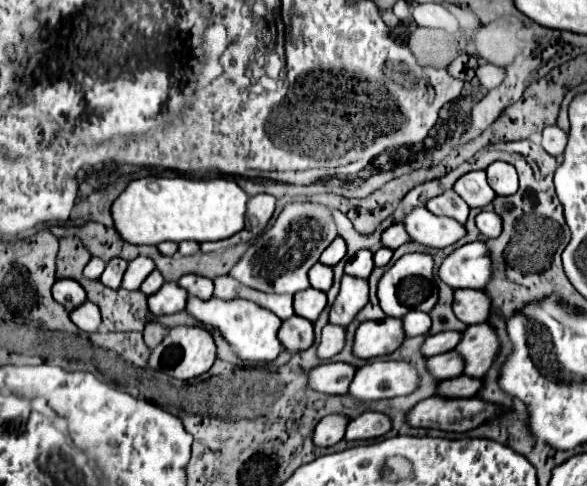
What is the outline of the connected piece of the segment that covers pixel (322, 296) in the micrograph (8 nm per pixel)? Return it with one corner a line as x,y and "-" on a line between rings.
304,289
300,293
294,295
294,311
296,315
308,319
308,321
316,321
318,315
324,311
326,307
326,293
318,291
318,289

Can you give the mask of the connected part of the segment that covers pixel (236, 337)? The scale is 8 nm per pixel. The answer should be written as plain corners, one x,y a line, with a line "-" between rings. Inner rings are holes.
188,297
186,311
190,315
194,315
200,323
214,327
234,347
236,355
244,361
274,361
282,351
282,343
278,339
278,329
282,325
282,321
256,303
250,303
246,299
200,301
198,297

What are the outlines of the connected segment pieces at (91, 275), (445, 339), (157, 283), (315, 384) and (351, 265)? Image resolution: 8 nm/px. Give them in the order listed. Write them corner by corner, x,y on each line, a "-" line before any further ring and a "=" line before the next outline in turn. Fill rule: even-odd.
92,257
92,259
90,259
90,263
84,267
84,277
86,277
86,279
98,279
98,277
102,275
104,267
106,267
106,263
104,263
104,261
100,261
100,259
=
446,331
446,333
438,333
438,335
428,335
426,341
420,345
420,351
424,357
432,357
432,355
440,355
446,351
452,351
456,347
456,341
460,341
460,333
456,331
=
154,269
154,271
144,279
144,283
140,285
140,291
142,291
144,295
154,295
154,293
160,291
162,285
164,285
164,277
160,275
158,269
=
324,363
308,371
308,387
326,395
344,395
356,369
348,363
=
360,249
348,263
346,263
346,273
352,277
362,277
368,279
370,273
374,269
374,259
372,259
372,251
368,249

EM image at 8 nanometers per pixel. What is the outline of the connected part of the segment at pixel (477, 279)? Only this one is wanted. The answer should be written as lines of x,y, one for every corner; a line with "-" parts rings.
482,241
466,243
454,249
438,269
438,277
452,289
484,289
490,275
490,253

